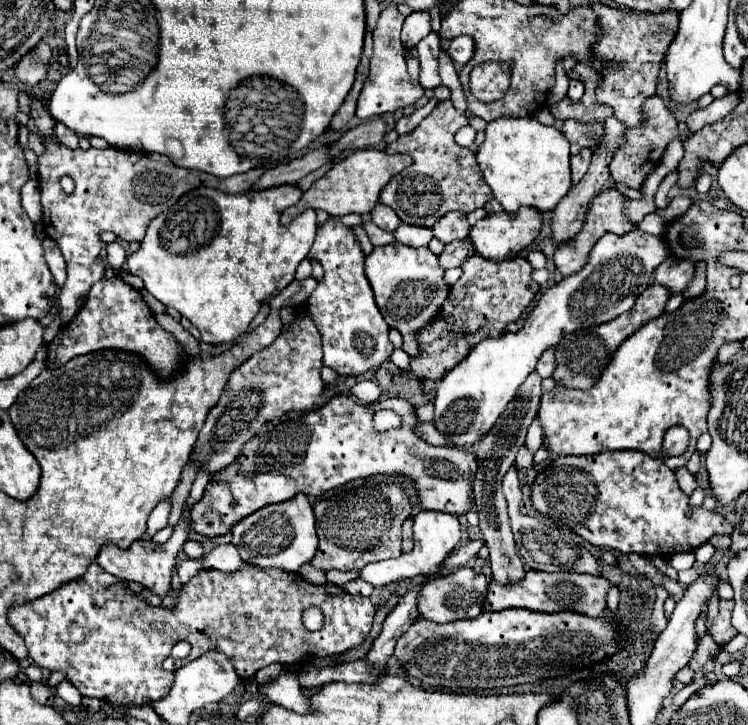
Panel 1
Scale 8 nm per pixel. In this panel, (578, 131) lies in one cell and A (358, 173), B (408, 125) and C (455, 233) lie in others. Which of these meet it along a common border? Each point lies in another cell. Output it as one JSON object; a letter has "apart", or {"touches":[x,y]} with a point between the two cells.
{"A":"apart","B":"apart","C":"apart"}

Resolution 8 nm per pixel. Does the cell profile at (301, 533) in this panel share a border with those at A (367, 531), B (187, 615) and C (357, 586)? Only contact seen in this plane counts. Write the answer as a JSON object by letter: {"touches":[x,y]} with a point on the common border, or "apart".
{"A":{"touches":[316,532]},"B":{"touches":[270,567]},"C":"apart"}

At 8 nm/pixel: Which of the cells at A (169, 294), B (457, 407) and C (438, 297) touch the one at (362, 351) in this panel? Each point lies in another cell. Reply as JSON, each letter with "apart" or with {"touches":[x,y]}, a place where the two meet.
{"A":{"touches":[314,240]},"B":"apart","C":{"touches":[373,293]}}

